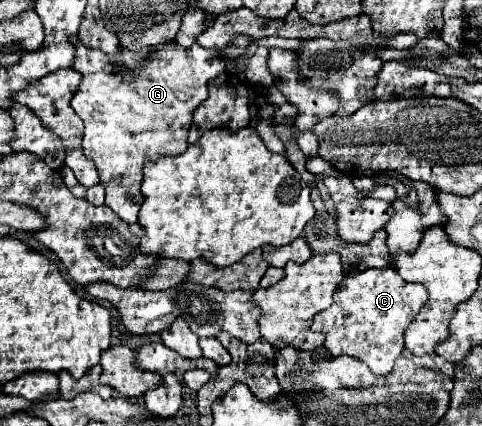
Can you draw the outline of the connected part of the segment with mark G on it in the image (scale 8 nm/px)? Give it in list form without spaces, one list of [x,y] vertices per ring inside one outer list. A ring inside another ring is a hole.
[[[78,43],[72,61],[72,67],[82,75],[70,107],[86,127],[82,139],[84,155],[98,169],[100,183],[106,189],[106,205],[128,224],[138,221],[144,161],[180,155],[188,149],[186,139],[192,115],[208,97],[208,83],[226,71],[226,61],[220,53],[208,51],[198,43],[192,47],[164,43],[154,49],[138,53],[122,49],[106,55]]]

